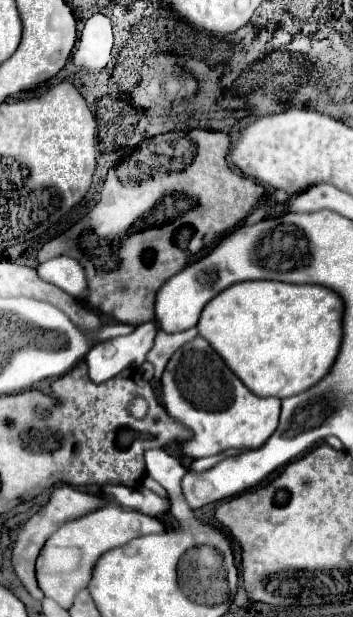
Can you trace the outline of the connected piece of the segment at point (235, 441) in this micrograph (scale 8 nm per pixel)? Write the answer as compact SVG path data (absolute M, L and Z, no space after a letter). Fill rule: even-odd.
M200 336L174 352L160 382L166 412L194 432L192 442L182 444L184 456L204 458L228 448L260 448L278 426L280 398L258 398L248 392L240 378Z

